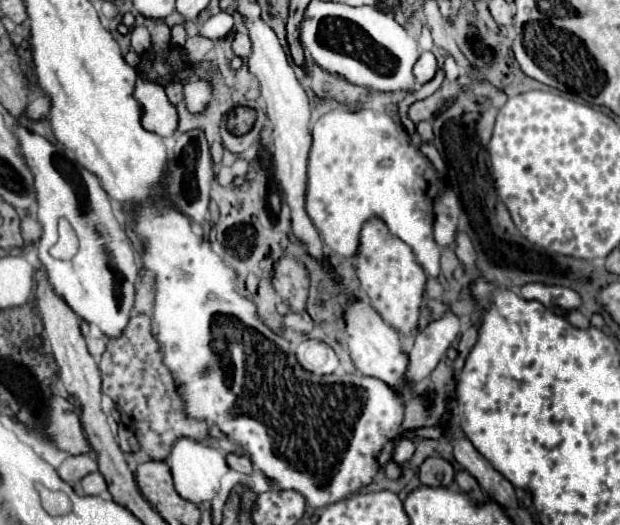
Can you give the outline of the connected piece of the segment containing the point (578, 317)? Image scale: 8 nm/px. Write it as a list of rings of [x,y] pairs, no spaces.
[[[574,309],[574,311],[570,311],[568,313],[568,321],[574,325],[574,327],[580,327],[580,329],[586,329],[586,327],[590,327],[590,321],[588,321],[588,317],[580,311],[580,309]]]

